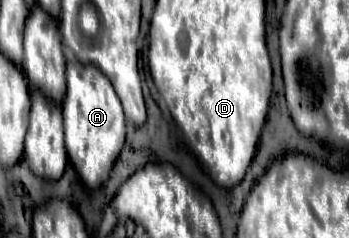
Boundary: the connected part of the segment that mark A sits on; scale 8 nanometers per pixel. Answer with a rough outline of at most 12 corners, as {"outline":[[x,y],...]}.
{"outline":[[67,64],[69,160],[89,188],[125,142],[113,84]]}

